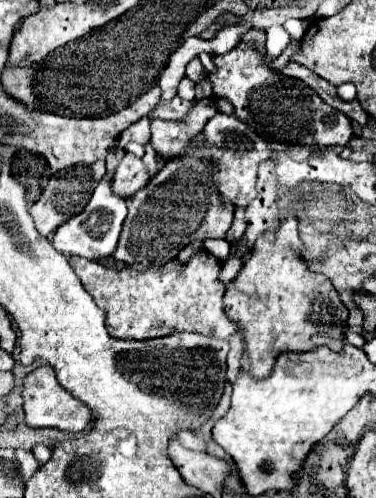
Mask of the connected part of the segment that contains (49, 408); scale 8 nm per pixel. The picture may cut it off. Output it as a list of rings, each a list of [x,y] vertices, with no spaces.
[[[44,364],[22,378],[22,400],[26,424],[32,428],[60,428],[66,432],[82,432],[88,426],[90,408],[60,386],[50,364]]]

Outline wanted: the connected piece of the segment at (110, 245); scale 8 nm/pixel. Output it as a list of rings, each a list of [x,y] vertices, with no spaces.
[[[100,182],[100,186],[94,190],[90,202],[86,204],[86,208],[80,214],[66,220],[54,232],[52,244],[64,256],[84,256],[88,260],[100,260],[104,256],[110,256],[116,250],[124,218],[126,218],[124,198],[118,198],[116,194],[112,194],[110,182]]]

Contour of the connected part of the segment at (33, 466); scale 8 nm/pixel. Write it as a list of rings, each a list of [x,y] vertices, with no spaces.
[[[22,448],[16,450],[16,474],[20,476],[20,480],[28,482],[30,476],[32,476],[38,468],[40,468],[40,466],[38,466],[36,458],[32,456],[32,452],[22,450]]]

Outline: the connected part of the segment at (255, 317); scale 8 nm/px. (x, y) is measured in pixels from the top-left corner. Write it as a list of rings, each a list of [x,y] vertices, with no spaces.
[[[294,212],[280,222],[272,236],[274,240],[270,240],[268,234],[262,234],[256,240],[250,260],[246,260],[240,274],[228,284],[224,294],[226,314],[244,328],[250,374],[256,378],[268,376],[276,356],[286,350],[306,352],[326,344],[340,352],[348,318],[348,310],[332,282],[324,274],[308,270]]]

